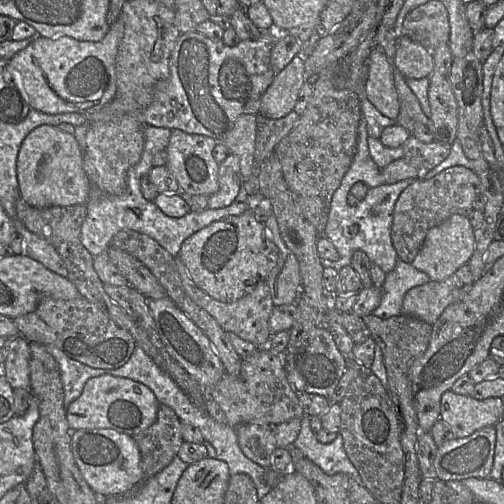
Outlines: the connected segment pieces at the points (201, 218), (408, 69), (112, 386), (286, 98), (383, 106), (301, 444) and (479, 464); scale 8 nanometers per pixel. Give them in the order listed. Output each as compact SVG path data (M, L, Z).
M143 126L143 151L139 161L131 167L127 173L126 190L124 193L120 195L108 195L91 184L89 198L85 204L87 207L87 216L81 226L80 241L93 257L106 252L111 245L111 239L116 233L123 230L133 230L155 240L174 258L179 254L183 242L194 233L214 222L239 216L249 209L247 203L234 202L224 208L206 208L199 213L189 212L187 215L180 218L170 218L166 216L154 202L145 200L140 189L141 179L147 176L152 168L154 155L166 149L170 135L171 130L168 128Z
M401 35L397 41L397 51L393 65L406 78L429 78L435 69L432 53L420 44Z
M103 374L85 383L81 395L66 408L66 419L72 431L113 429L134 437L155 422L159 407L155 394L147 386L128 378Z
M295 57L275 75L273 82L260 98L260 111L269 119L280 119L293 112L299 91L307 82L304 57Z
M374 48L367 60L363 96L389 119L396 120L400 105L395 87L392 64L380 48Z
M313 416L302 417L299 434L291 447L298 449L325 473L329 475L342 473L359 481L359 473L344 450L340 433L337 433L337 437L330 443L319 442L310 426L311 417Z
M488 426L475 431L462 439L452 439L438 447L434 459L434 469L438 480L462 481L467 478L488 478L493 465L496 444L495 426Z

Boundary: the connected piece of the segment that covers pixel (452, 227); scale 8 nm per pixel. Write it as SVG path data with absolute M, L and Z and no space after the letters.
M453 214L427 233L425 240L411 263L426 273L432 281L443 281L464 264L468 264L475 248L474 229L468 217Z

